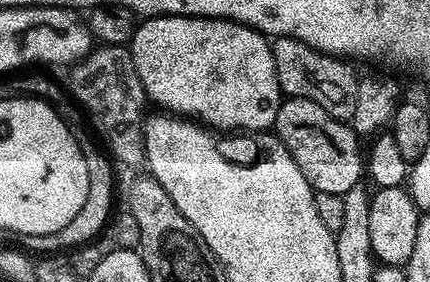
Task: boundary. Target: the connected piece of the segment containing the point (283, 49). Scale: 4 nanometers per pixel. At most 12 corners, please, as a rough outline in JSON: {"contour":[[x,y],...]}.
{"contour":[[290,35],[271,46],[282,96],[352,120],[352,62]]}

